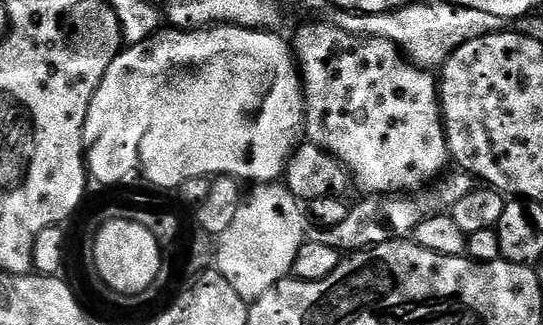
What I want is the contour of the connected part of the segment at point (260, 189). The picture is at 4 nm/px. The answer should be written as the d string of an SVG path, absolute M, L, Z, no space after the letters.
M279 182L262 183L251 188L252 191L243 196L238 213L234 213L234 221L230 221L230 229L219 235L214 247L214 267L226 281L230 281L234 293L244 299L254 301L262 297L274 285L292 275L292 262L306 241L306 211L301 200L295 199L288 192L287 186Z

